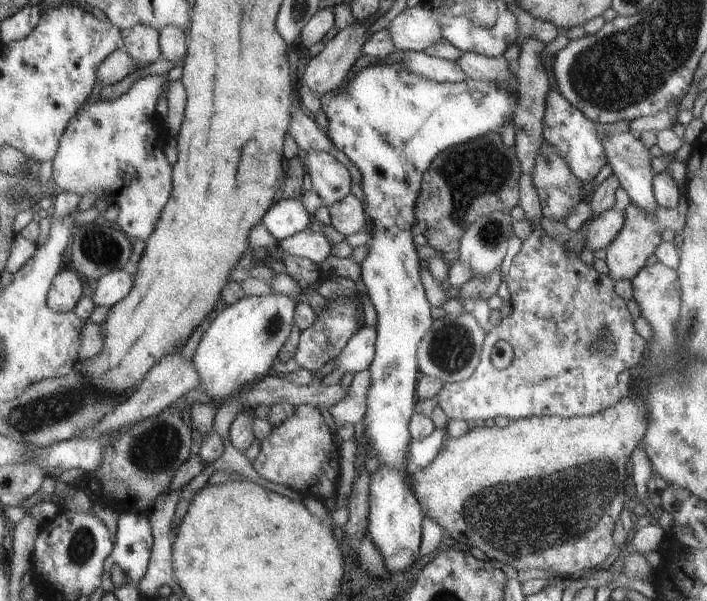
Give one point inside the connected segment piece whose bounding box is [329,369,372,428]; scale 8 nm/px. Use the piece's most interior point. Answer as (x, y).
(352, 408)

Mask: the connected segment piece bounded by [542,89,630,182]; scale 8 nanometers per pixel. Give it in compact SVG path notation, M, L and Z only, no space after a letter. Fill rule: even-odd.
M550 89L545 98L545 115L543 118L543 138L553 144L565 157L573 173L582 181L590 182L608 162L605 152L605 136L610 133L621 133L629 130L629 123L624 119L614 124L600 124L590 120L578 107L570 104L559 92Z

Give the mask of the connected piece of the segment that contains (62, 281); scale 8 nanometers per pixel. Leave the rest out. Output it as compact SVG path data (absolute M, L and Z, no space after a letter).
M62 268L60 274L53 280L48 294L48 305L54 312L69 313L83 297L82 290L84 286L78 274Z

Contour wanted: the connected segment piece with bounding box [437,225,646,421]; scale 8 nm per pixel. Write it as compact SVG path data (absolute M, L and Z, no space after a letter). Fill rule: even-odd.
M540 225L534 227L530 236L522 238L522 246L520 251L514 256L508 276L504 281L503 294L510 300L512 306L512 314L506 318L502 318L498 326L485 335L484 350L481 352L481 362L478 363L476 370L466 380L461 380L455 383L443 383L443 387L437 394L438 406L446 413L448 419L476 420L482 418L495 418L496 416L506 416L510 420L528 418L531 416L550 416L556 415L559 417L587 417L595 415L602 409L615 405L623 396L618 388L618 380L616 376L622 370L629 370L632 366L640 364L644 348L646 348L646 340L638 336L638 332L634 330L634 318L630 316L626 302L614 292L614 281L609 276L602 276L594 270L593 266L584 264L579 257L574 257L572 254L564 252L564 246L559 242L550 238L546 231ZM499 340L506 340L514 351L514 357L510 365L505 369L497 369L490 361L492 348Z

